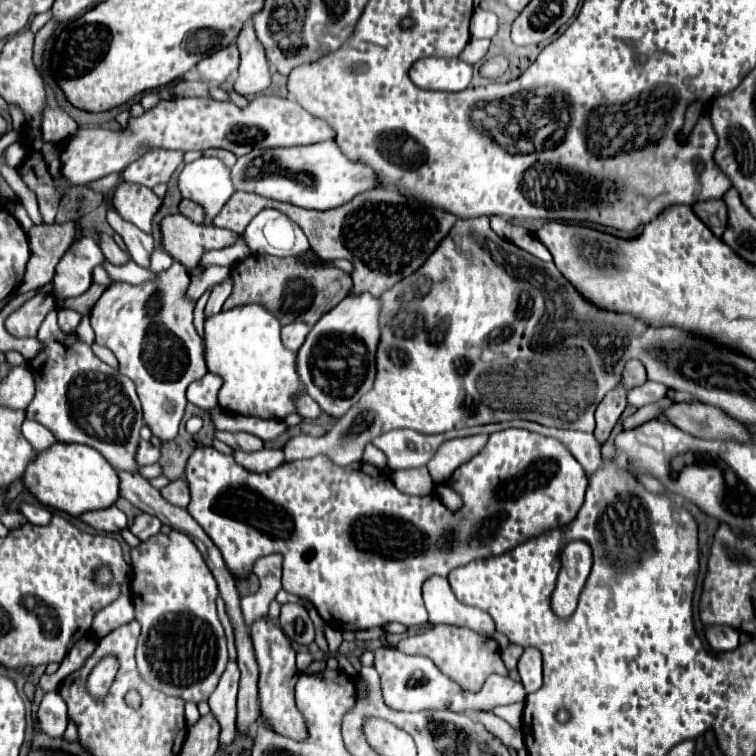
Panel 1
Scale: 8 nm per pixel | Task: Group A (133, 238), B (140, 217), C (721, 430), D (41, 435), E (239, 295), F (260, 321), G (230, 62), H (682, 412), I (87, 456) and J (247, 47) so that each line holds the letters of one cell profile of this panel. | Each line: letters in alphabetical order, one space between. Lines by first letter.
A
B
C H
D
E
F
G
I
J

